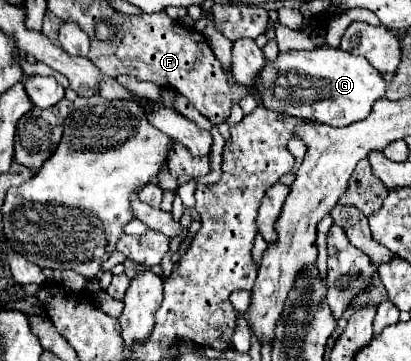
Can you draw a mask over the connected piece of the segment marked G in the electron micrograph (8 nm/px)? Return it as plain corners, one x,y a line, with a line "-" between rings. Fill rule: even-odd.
328,45
316,51
278,53
278,59
266,63
260,73
262,107
332,127
346,127
366,119
372,105
386,95
386,87
382,73
364,57
344,53
342,49
330,49

